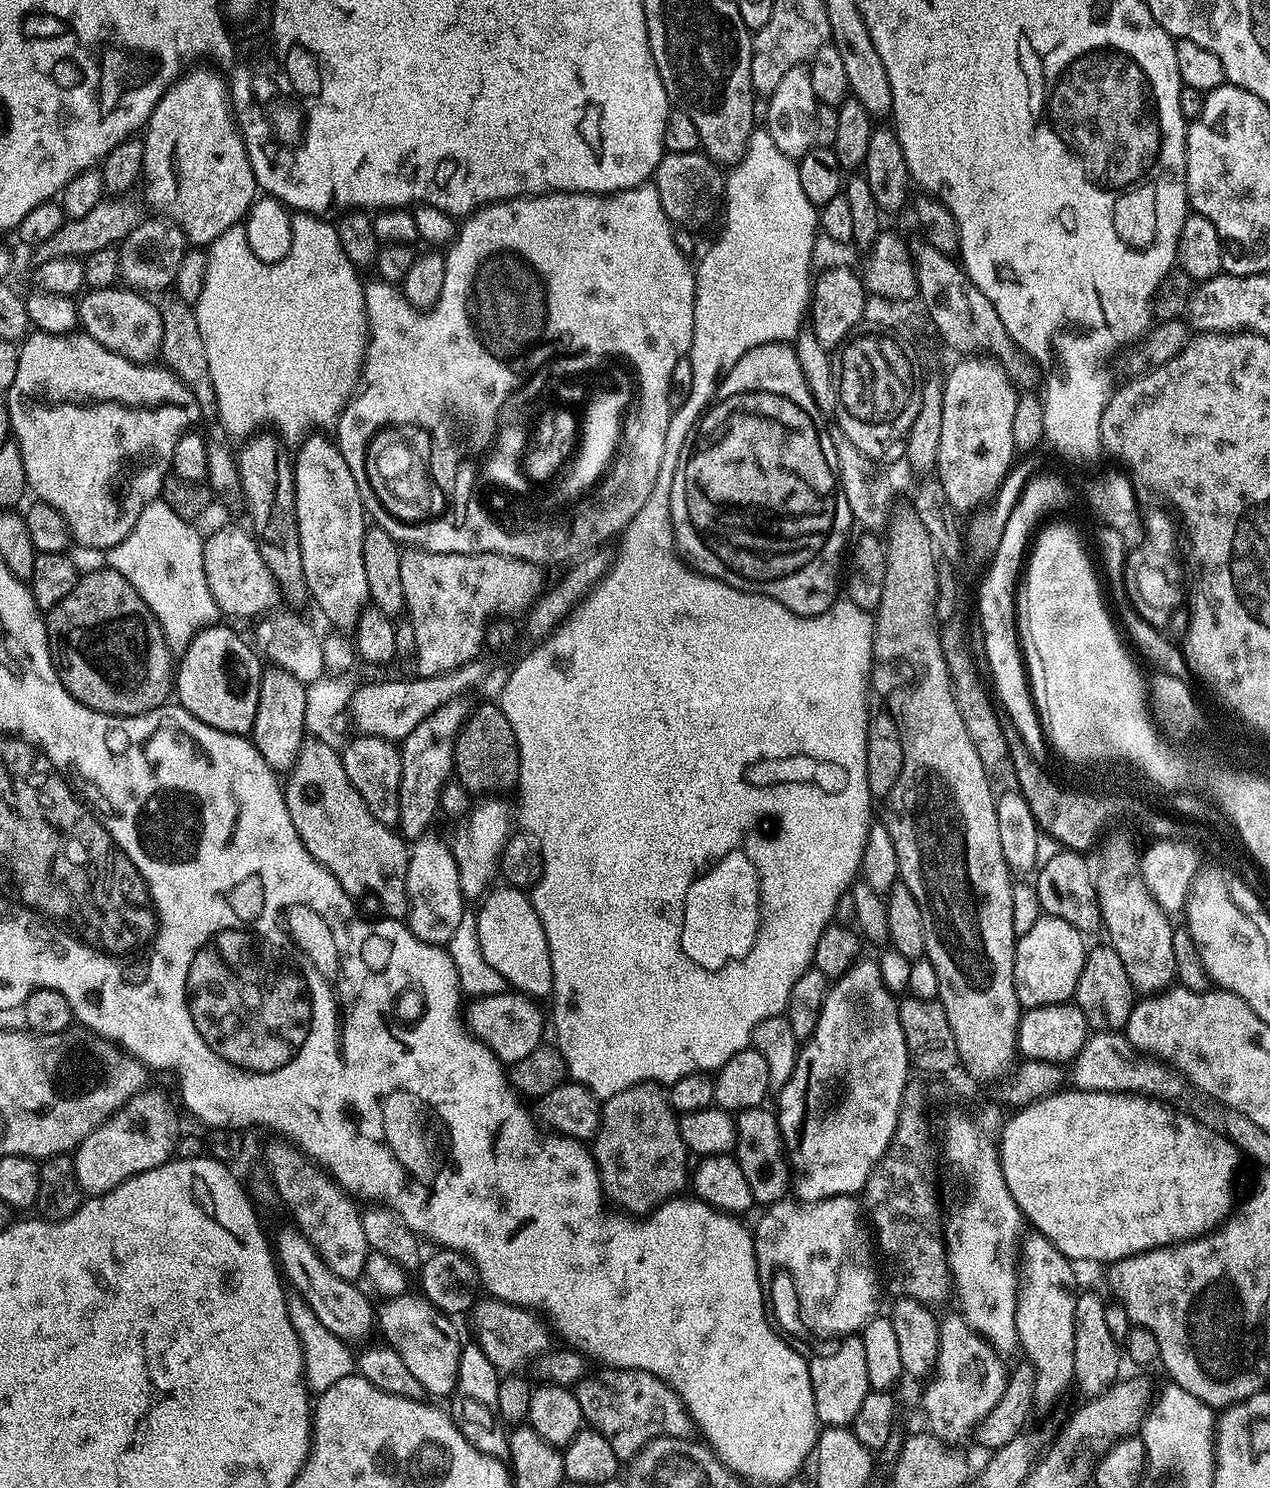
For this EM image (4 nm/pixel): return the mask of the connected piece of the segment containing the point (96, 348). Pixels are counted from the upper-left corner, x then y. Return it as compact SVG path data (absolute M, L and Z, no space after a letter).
M83 330L66 334L33 331L19 345L18 370L14 378L18 378L18 388L22 390L44 388L48 392L60 394L96 394L130 402L156 402L164 398L188 402L188 398L194 398L192 391L170 369L156 366L152 362L136 364L122 354L116 354L114 350L106 350L106 346L94 342L94 338L90 338Z

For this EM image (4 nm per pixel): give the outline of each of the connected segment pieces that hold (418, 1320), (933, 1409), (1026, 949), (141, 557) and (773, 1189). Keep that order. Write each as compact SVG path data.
M405 1294L403 1296L393 1296L385 1299L384 1304L378 1308L378 1332L382 1335L383 1343L395 1350L398 1358L402 1358L402 1363L410 1369L410 1374L414 1374L414 1378L418 1378L418 1382L422 1382L425 1393L429 1397L444 1396L451 1397L453 1390L456 1388L456 1379L458 1378L458 1362L460 1361L460 1349L462 1347L462 1339L460 1340L460 1332L452 1325L453 1317L435 1308L429 1300L422 1294Z
M953 1314L940 1320L936 1367L930 1373L929 1384L925 1383L922 1388L922 1413L931 1435L956 1446L959 1440L980 1428L1004 1393L1006 1368L1004 1372L1000 1360L991 1344L973 1332L963 1316Z
M1047 914L1041 915L1030 931L1018 937L1014 954L1014 990L1021 1009L1066 1004L1075 997L1086 955L1084 940L1085 933L1070 926L1070 922Z
M163 500L152 501L139 515L134 530L107 551L107 567L124 578L155 614L162 626L167 646L173 655L183 655L201 629L211 627L220 616L214 596L206 583L203 535L189 520L184 520Z
M767 1107L747 1108L744 1112L735 1113L736 1147L734 1155L738 1166L742 1166L742 1174L746 1174L746 1182L750 1182L750 1194L757 1205L777 1204L785 1199L790 1192L790 1169L784 1151L784 1140L780 1137L780 1126L775 1111L767 1112Z

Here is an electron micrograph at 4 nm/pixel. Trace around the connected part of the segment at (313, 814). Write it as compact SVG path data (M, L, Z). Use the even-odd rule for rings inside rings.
M319 742L305 743L287 780L284 788L286 810L290 810L290 822L294 822L294 830L298 830L306 850L310 850L313 858L323 868L330 870L334 878L338 878L338 882L347 890L349 896L359 898L363 892L369 892L370 895L380 899L385 917L404 920L408 914L406 874L409 845L389 825L378 822L378 818L374 818L374 814L366 810L366 802L362 802L362 794L358 794L350 778L346 778L341 753L330 745Z

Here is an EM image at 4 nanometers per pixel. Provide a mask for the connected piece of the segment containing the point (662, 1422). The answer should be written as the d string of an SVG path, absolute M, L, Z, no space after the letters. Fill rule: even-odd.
M608 1368L603 1371L598 1376L594 1374L582 1380L575 1385L574 1391L578 1398L578 1406L584 1415L584 1424L606 1437L610 1446L614 1446L614 1454L622 1462L634 1461L652 1440L662 1439L663 1436L682 1440L693 1435L694 1423L688 1407L681 1402L679 1394L666 1382L662 1382L646 1370Z

